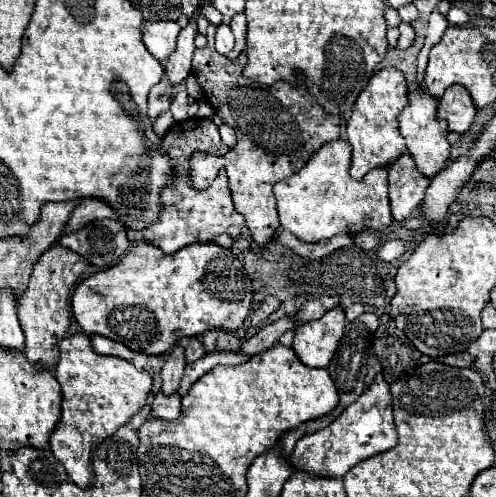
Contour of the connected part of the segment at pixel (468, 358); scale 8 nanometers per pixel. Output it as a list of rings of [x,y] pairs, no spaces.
[[[464,351],[464,353],[448,355],[448,357],[440,357],[438,361],[446,363],[446,365],[452,365],[452,367],[472,367],[472,363],[474,363],[474,357],[472,357],[472,355],[468,355],[468,353]]]

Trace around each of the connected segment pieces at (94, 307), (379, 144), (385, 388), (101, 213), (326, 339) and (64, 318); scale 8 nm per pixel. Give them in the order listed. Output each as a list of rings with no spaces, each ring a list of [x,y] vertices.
[[[152,243],[134,245],[122,261],[82,281],[72,295],[72,311],[86,335],[104,335],[128,349],[144,355],[164,355],[182,337],[196,337],[210,329],[236,331],[248,317],[252,303],[252,281],[230,249],[214,243],[186,245],[174,255],[166,255]]]
[[[394,67],[380,69],[372,75],[366,89],[358,95],[354,111],[348,119],[348,141],[352,145],[350,175],[362,179],[374,167],[386,167],[406,153],[404,137],[398,131],[398,115],[408,105],[408,81],[402,71]]]
[[[376,375],[374,383],[352,405],[348,405],[338,419],[322,431],[298,439],[294,453],[290,455],[290,465],[294,471],[306,471],[308,475],[344,477],[356,463],[392,449],[396,441],[398,433],[392,419],[390,385],[382,375]]]
[[[84,199],[70,215],[64,233],[72,233],[78,231],[82,227],[86,227],[92,221],[100,221],[106,217],[114,217],[114,211],[110,211],[108,203],[102,203],[100,199]]]
[[[336,307],[318,321],[308,321],[296,327],[292,349],[308,367],[328,367],[338,343],[344,335],[344,309]]]
[[[52,245],[40,261],[34,265],[30,285],[22,299],[18,299],[18,319],[22,325],[22,331],[26,335],[26,347],[24,355],[26,359],[38,367],[38,369],[48,369],[52,371],[58,363],[58,343],[60,339],[66,337],[68,327],[70,327],[70,291],[76,283],[76,275],[72,273],[72,265],[80,259],[74,251],[62,247],[62,245]]]

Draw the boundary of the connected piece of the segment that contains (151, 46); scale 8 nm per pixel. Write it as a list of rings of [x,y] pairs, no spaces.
[[[158,21],[158,23],[142,23],[142,41],[148,51],[164,63],[174,51],[174,39],[178,37],[178,23],[176,21]]]

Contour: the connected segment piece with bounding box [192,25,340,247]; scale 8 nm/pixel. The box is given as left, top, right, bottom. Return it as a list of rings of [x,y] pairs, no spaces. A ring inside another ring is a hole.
[[[214,25],[208,27],[206,39],[208,45],[194,53],[192,73],[202,87],[204,99],[222,115],[222,121],[236,131],[238,143],[224,155],[224,169],[228,171],[234,207],[244,215],[252,239],[260,247],[266,247],[280,231],[272,187],[298,173],[322,145],[340,137],[340,117],[326,117],[322,107],[310,99],[304,85],[294,87],[278,81],[274,87],[262,87],[244,79],[242,69],[246,55],[242,53],[236,61],[218,55],[214,51]]]

